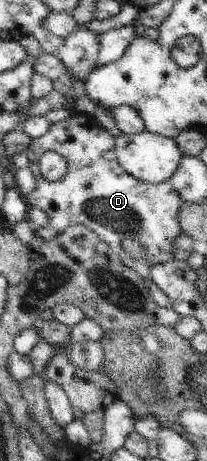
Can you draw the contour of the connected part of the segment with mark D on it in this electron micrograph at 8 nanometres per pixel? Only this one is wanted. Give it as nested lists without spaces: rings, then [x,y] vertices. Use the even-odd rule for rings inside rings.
[[[77,112],[70,119],[52,123],[43,136],[32,139],[23,152],[29,158],[29,167],[35,174],[37,185],[26,200],[29,208],[39,208],[50,218],[50,224],[37,226],[34,231],[36,236],[51,241],[64,234],[69,226],[86,226],[106,242],[124,264],[141,274],[145,291],[158,306],[168,307],[168,297],[154,284],[151,270],[158,263],[175,259],[173,244],[183,232],[179,221],[183,200],[168,181],[147,183],[128,174],[117,161],[115,137],[109,127],[100,124],[98,118]],[[47,150],[54,150],[67,162],[66,174],[59,181],[48,181],[40,173],[40,156]],[[128,236],[138,238],[140,246],[144,248],[144,260],[137,260],[124,250],[122,242]]]

